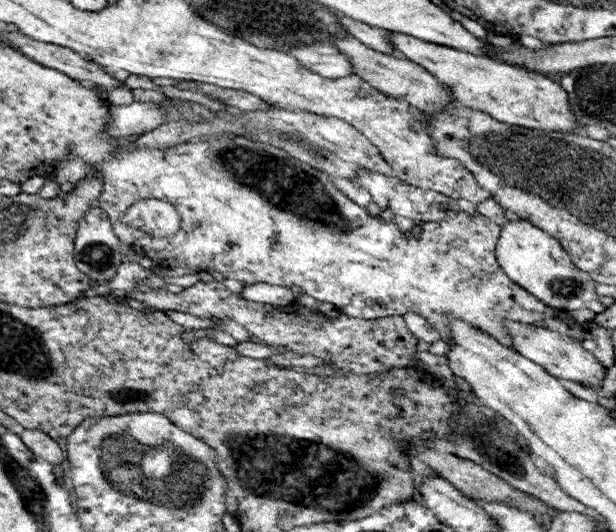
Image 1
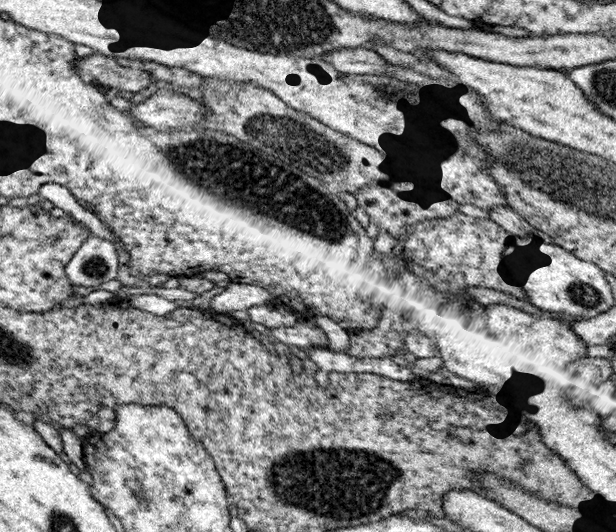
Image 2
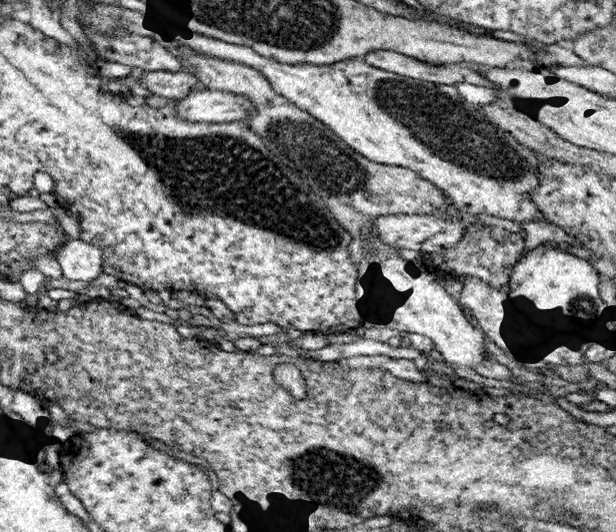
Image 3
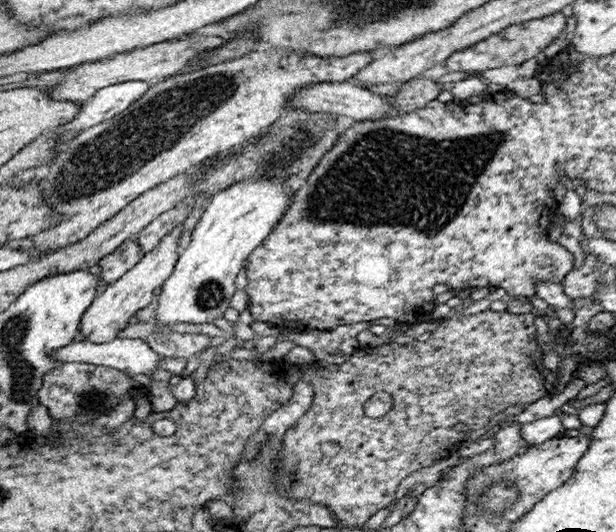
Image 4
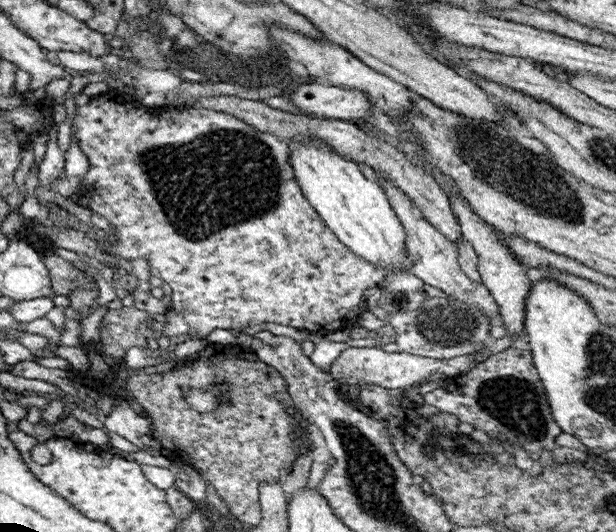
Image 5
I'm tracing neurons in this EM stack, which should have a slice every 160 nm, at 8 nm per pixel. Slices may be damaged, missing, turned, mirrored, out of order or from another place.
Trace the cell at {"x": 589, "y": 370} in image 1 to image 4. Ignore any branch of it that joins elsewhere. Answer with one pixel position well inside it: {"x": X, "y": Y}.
{"x": 113, "y": 311}

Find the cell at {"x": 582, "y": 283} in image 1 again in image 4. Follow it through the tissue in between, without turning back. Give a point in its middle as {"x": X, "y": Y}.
{"x": 45, "y": 318}

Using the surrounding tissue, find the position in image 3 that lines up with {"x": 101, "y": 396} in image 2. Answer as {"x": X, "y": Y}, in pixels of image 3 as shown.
{"x": 84, "y": 392}

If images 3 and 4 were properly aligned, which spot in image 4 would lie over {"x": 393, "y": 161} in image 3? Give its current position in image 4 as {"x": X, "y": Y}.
{"x": 218, "y": 147}

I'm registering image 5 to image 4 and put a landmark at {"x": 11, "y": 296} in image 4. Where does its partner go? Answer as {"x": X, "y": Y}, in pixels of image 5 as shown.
{"x": 596, "y": 294}

